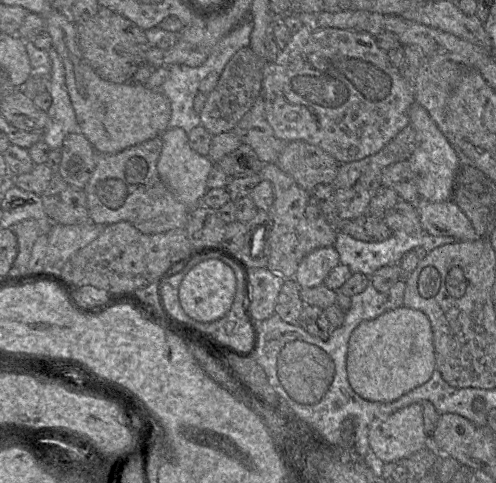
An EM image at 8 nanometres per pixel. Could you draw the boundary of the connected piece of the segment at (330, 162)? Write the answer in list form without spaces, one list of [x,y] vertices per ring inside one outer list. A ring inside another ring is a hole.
[[[301,140],[286,143],[276,164],[309,192],[319,184],[332,184],[340,166],[326,151]]]

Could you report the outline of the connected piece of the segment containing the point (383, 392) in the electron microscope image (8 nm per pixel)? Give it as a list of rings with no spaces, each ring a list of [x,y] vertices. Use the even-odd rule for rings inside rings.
[[[405,306],[362,322],[352,332],[346,369],[355,393],[373,402],[392,402],[426,383],[436,369],[433,331],[428,317]]]

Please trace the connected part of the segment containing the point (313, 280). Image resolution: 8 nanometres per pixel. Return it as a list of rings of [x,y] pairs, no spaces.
[[[334,246],[316,249],[302,260],[294,279],[299,287],[324,284],[330,271],[339,263],[339,254]]]

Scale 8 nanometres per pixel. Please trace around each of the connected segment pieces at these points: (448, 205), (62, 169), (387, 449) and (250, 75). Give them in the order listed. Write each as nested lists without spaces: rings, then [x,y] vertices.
[[[418,199],[415,207],[419,213],[423,231],[427,234],[454,237],[461,242],[480,238],[470,220],[452,200],[430,202]]]
[[[80,132],[68,134],[61,147],[58,169],[63,180],[77,189],[84,189],[95,168],[95,149]]]
[[[413,403],[369,426],[368,439],[376,457],[383,463],[406,458],[430,445],[424,430],[423,408]]]
[[[250,46],[238,50],[228,61],[216,87],[208,94],[205,106],[199,113],[201,125],[212,136],[232,131],[256,99],[262,95],[264,62]]]

